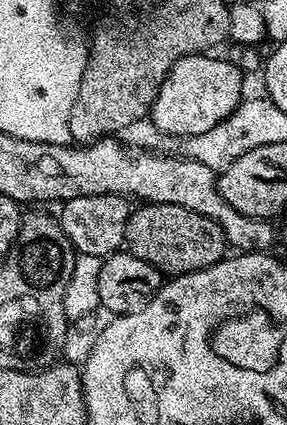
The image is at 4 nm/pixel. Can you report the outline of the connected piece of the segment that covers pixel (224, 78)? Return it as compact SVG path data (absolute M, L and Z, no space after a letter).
M197 54L174 62L152 103L150 121L158 131L177 138L203 134L235 111L242 101L240 72L230 61L214 57Z

